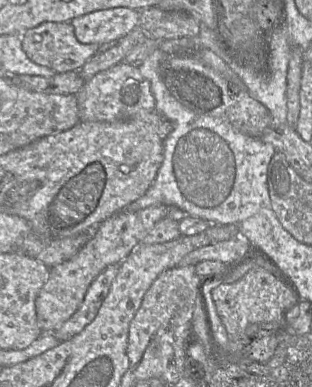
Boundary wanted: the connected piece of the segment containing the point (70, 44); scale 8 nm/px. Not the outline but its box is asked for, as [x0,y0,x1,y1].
[21,22,98,73]

